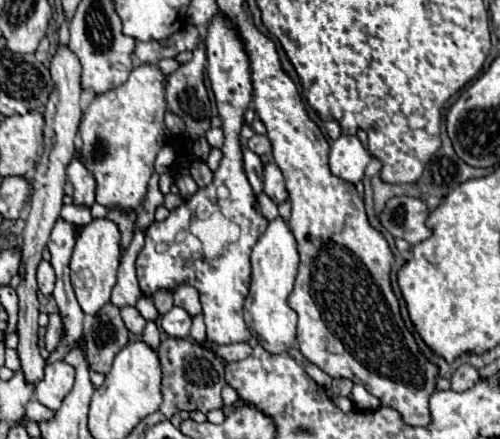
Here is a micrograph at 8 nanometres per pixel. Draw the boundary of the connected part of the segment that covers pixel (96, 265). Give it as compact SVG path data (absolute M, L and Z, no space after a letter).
M96 218L86 224L78 236L76 250L70 260L70 278L84 314L96 314L108 300L112 286L116 286L116 270L120 264L120 230L108 218Z

